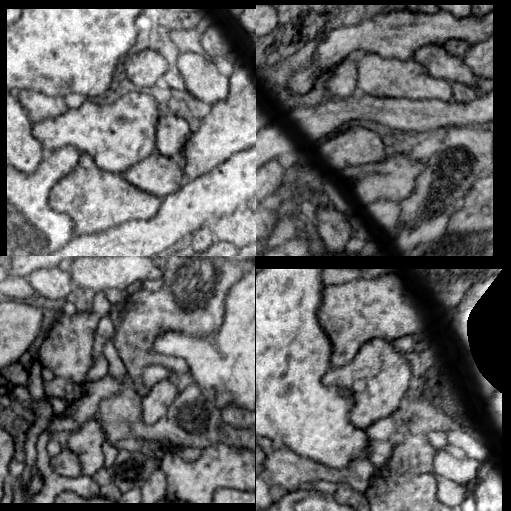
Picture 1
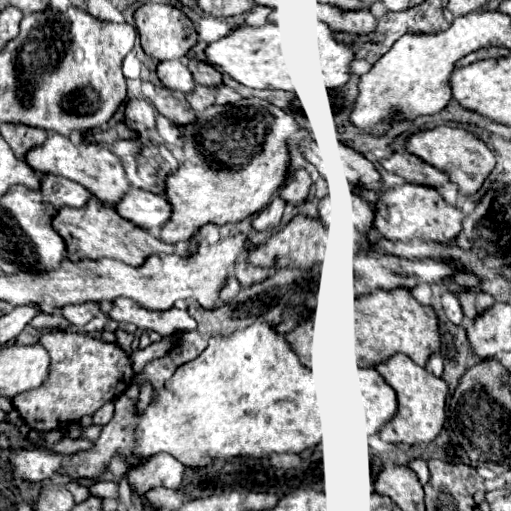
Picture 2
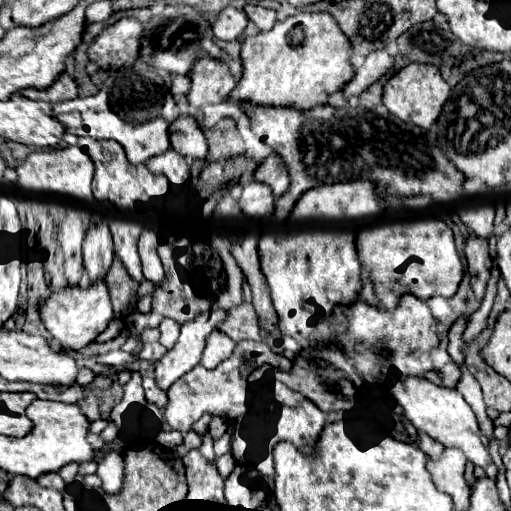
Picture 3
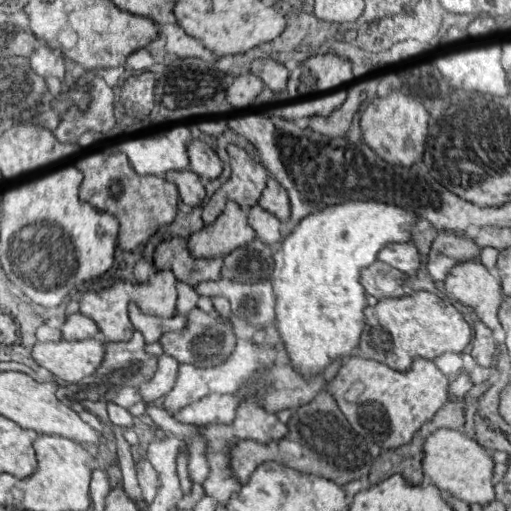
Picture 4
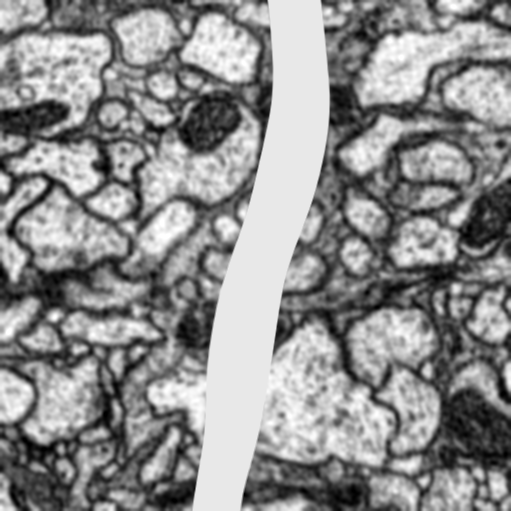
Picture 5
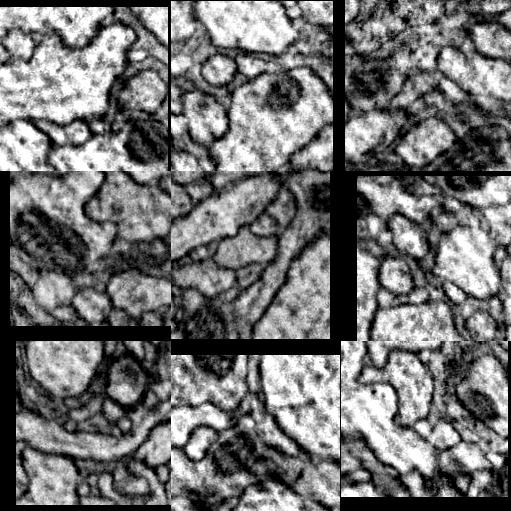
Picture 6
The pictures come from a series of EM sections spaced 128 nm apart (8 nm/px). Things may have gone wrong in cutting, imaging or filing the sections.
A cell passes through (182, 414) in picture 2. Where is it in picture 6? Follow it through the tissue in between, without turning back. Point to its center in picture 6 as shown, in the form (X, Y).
(313, 383)

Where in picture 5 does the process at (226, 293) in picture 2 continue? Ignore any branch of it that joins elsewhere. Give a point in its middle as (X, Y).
(189, 290)

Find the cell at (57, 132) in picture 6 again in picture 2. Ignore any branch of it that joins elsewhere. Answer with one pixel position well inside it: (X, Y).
(21, 139)

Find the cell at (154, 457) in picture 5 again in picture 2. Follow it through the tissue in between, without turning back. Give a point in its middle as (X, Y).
(162, 472)

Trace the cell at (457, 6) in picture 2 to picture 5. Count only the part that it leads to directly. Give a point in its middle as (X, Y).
(465, 0)

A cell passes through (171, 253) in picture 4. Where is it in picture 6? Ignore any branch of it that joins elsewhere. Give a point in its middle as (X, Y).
(210, 280)

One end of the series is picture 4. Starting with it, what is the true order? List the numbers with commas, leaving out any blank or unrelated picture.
4, 3, 6, 1, 5, 2

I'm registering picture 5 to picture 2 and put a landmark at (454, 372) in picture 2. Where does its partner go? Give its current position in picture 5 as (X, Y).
(440, 372)

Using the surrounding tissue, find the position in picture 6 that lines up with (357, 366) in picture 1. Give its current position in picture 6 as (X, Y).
(383, 369)

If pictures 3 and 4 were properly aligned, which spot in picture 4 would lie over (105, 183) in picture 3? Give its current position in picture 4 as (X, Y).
(97, 204)

